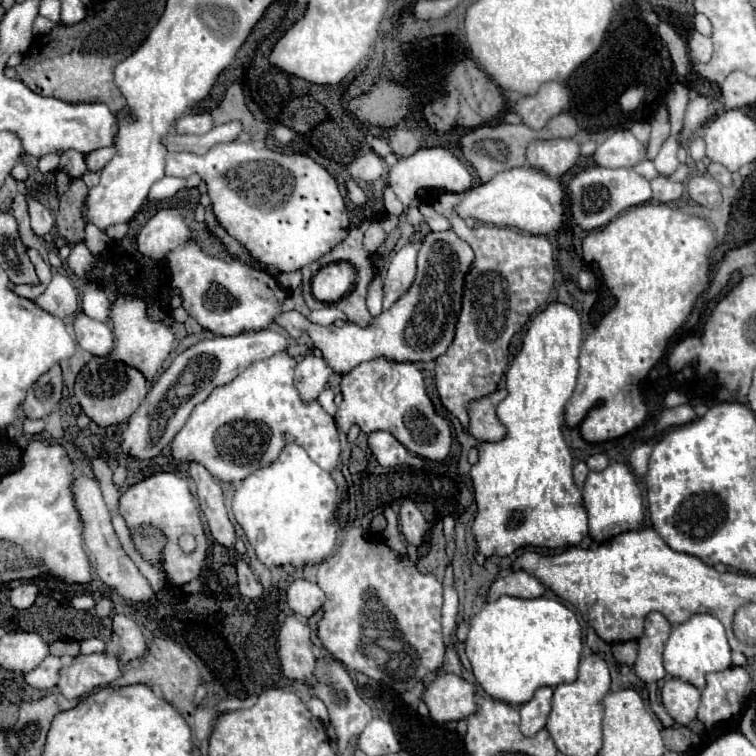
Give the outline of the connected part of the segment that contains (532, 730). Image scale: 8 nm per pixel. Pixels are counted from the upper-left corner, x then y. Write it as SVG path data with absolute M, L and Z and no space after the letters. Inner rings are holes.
M538 688L534 698L520 708L520 732L524 736L534 736L538 730L546 726L552 702L552 688Z

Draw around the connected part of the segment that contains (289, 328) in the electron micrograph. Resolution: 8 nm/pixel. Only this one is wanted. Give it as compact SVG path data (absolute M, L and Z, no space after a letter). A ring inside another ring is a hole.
M290 310L290 312L278 312L274 316L274 324L278 324L280 328L284 328L292 338L300 338L300 334L304 332L304 322L308 322L306 316L302 316L300 312L296 310Z

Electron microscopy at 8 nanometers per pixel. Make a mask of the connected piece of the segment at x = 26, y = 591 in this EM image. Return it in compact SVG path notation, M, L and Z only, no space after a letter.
M28 582L16 586L12 592L10 592L10 604L18 610L24 610L24 608L30 608L36 600L36 594L38 594L38 588L36 588L35 582Z

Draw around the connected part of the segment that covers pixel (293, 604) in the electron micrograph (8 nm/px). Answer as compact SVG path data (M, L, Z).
M296 580L288 588L288 604L296 614L310 618L322 608L324 594L318 584L308 580Z

